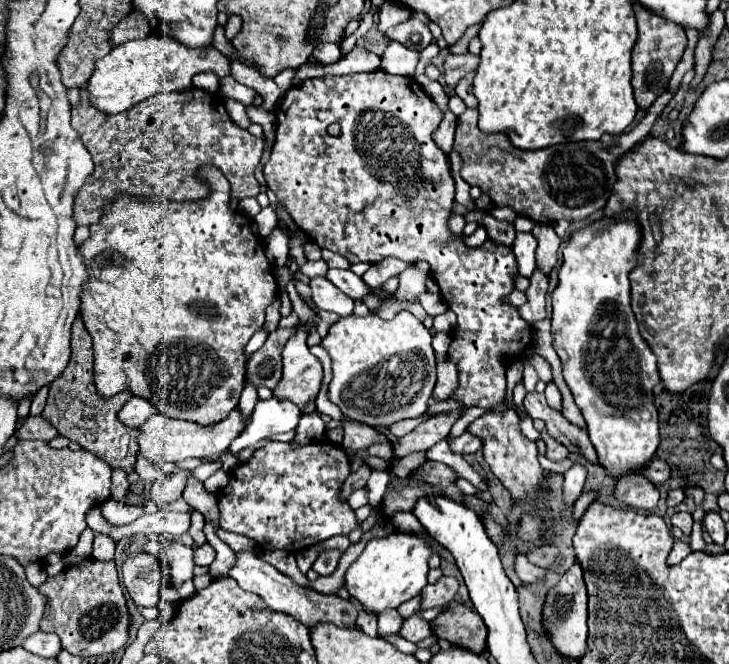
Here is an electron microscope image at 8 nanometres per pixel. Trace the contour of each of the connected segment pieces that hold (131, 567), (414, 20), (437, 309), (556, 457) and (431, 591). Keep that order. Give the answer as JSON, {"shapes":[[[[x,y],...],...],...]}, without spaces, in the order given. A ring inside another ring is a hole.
{"shapes":[[[[144,551],[128,555],[122,565],[122,579],[138,607],[158,607],[166,575],[156,555]]],[[[414,11],[408,21],[396,25],[392,29],[392,33],[388,33],[388,35],[392,39],[404,43],[406,47],[414,47],[414,49],[422,51],[432,41],[432,33],[430,33],[428,25],[430,25],[430,17],[426,17],[422,11]]],[[[422,293],[420,295],[420,305],[426,309],[426,313],[428,315],[440,315],[440,313],[444,313],[446,309],[448,309],[448,305],[446,305],[446,301],[442,299],[442,295],[438,295],[438,293]]],[[[544,433],[542,439],[546,443],[546,457],[550,461],[564,461],[564,459],[568,459],[570,453],[568,453],[568,449],[562,443],[558,443],[556,439],[552,439],[548,433]]],[[[440,577],[436,583],[428,583],[422,589],[422,605],[420,609],[430,609],[430,607],[442,607],[448,605],[458,591],[458,581],[454,577]]]]}

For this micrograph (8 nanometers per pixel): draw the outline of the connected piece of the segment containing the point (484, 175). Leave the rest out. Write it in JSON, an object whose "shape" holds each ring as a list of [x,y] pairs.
{"shape":[[[662,93],[648,109],[646,117],[628,133],[606,133],[598,141],[570,141],[538,151],[524,151],[514,147],[504,133],[480,131],[478,109],[466,109],[458,117],[454,139],[454,149],[464,159],[460,175],[468,185],[478,185],[484,193],[488,193],[494,205],[510,205],[518,215],[528,217],[534,223],[552,225],[552,221],[558,219],[586,219],[588,215],[606,207],[616,181],[616,159],[650,133],[656,117],[662,113],[670,99],[672,95]]]}

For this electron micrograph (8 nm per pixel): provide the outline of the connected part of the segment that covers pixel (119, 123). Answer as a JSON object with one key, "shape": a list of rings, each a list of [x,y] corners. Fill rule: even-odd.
{"shape":[[[86,87],[80,89],[80,103],[72,109],[72,127],[82,135],[82,143],[92,153],[94,171],[74,197],[74,223],[92,225],[102,215],[102,205],[114,193],[158,195],[178,201],[178,167],[180,201],[206,197],[206,187],[196,181],[194,173],[202,163],[222,169],[232,187],[232,197],[256,197],[260,183],[254,177],[264,141],[240,129],[226,113],[218,93],[188,89],[180,93],[160,93],[134,105],[124,113],[102,113],[88,101]]]}

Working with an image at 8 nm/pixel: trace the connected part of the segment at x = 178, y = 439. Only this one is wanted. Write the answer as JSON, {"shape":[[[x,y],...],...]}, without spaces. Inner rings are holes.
{"shape":[[[238,407],[232,409],[232,413],[226,419],[222,419],[220,423],[214,423],[214,425],[198,425],[194,421],[174,419],[174,417],[156,413],[140,427],[140,431],[142,431],[142,435],[138,439],[140,453],[144,453],[150,461],[158,461],[158,463],[166,463],[166,461],[180,463],[190,457],[218,455],[218,453],[224,453],[228,449],[228,445],[244,431],[244,425],[246,425],[246,421]]]}

